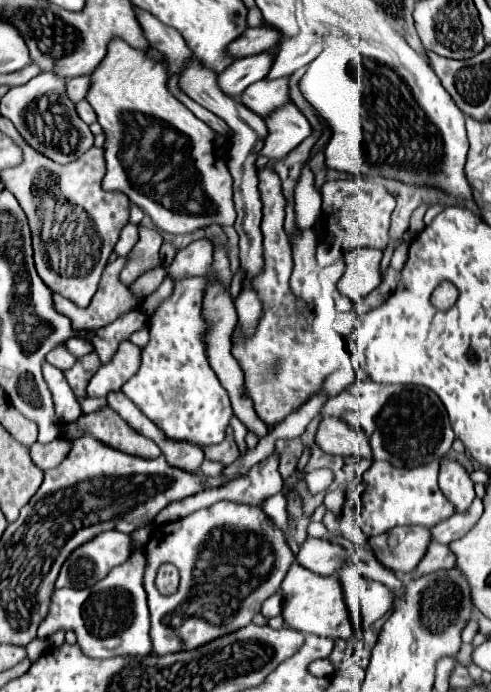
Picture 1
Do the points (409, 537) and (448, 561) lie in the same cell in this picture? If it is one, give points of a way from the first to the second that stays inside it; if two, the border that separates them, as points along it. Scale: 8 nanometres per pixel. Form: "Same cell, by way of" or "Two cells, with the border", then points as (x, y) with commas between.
Two cells, with the border (408, 577), (414, 571), (414, 568), (416, 568), (418, 562), (424, 557), (424, 554), (426, 553), (428, 546), (431, 544), (431, 541)

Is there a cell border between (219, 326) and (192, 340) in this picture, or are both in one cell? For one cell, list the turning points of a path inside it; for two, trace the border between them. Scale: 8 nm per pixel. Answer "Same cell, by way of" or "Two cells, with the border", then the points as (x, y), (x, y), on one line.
Two cells, with the border (211, 280), (203, 303), (203, 315), (209, 323), (209, 331), (206, 332), (204, 339), (210, 366), (223, 386)

